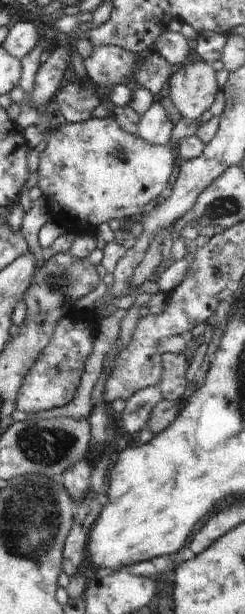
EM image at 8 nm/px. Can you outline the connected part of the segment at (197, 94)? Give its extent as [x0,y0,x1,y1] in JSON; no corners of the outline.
[169,61,220,123]

